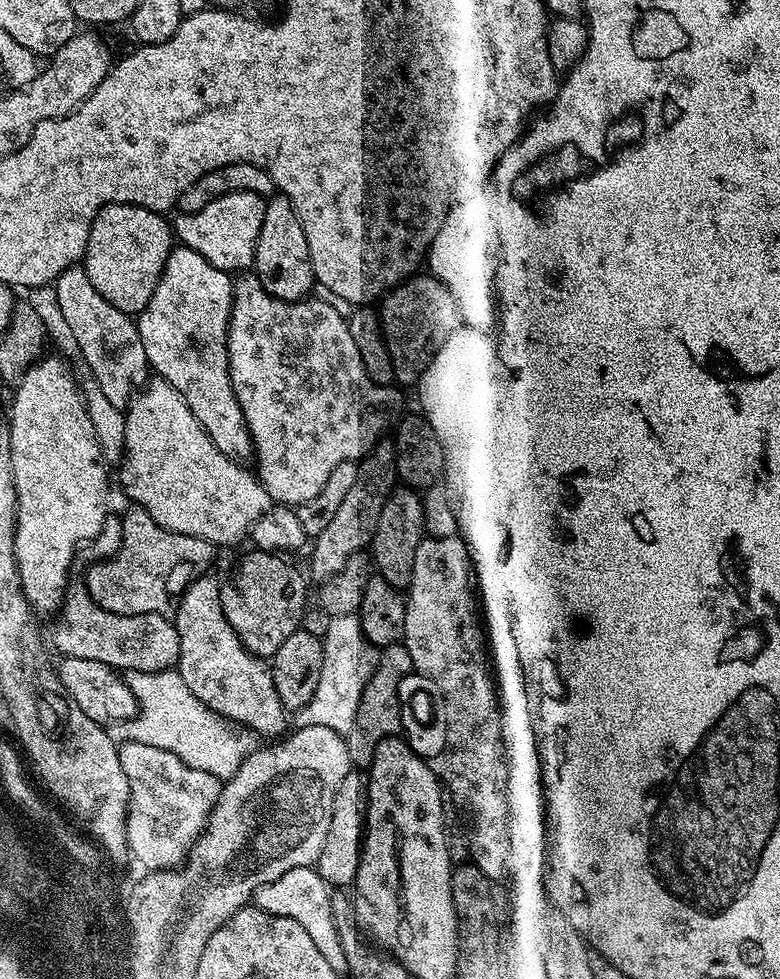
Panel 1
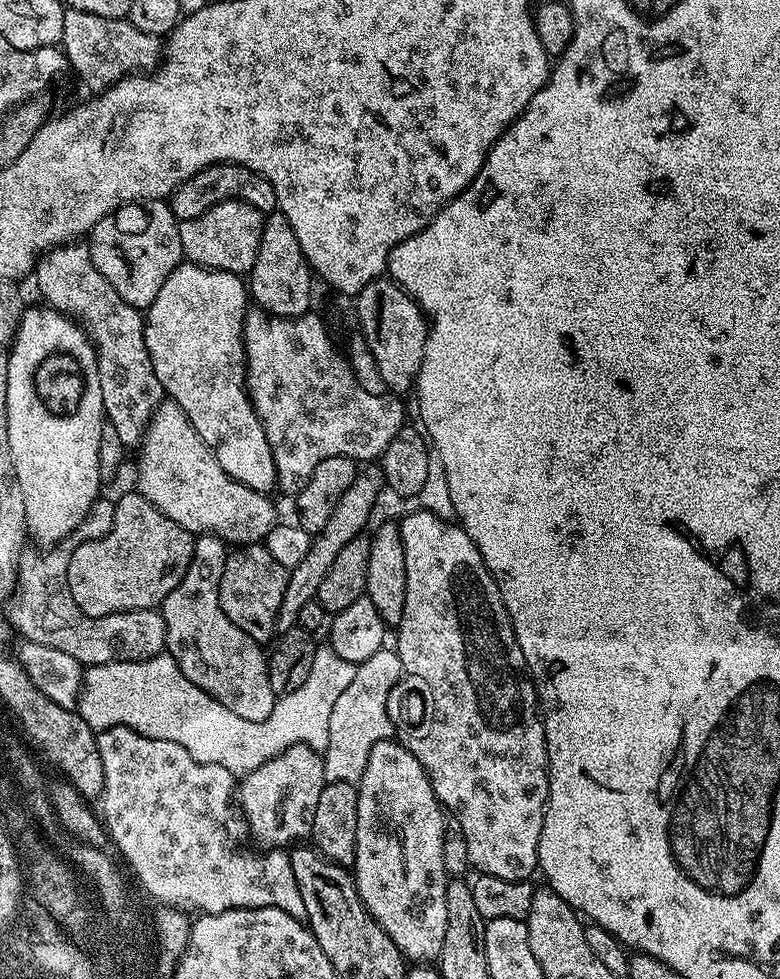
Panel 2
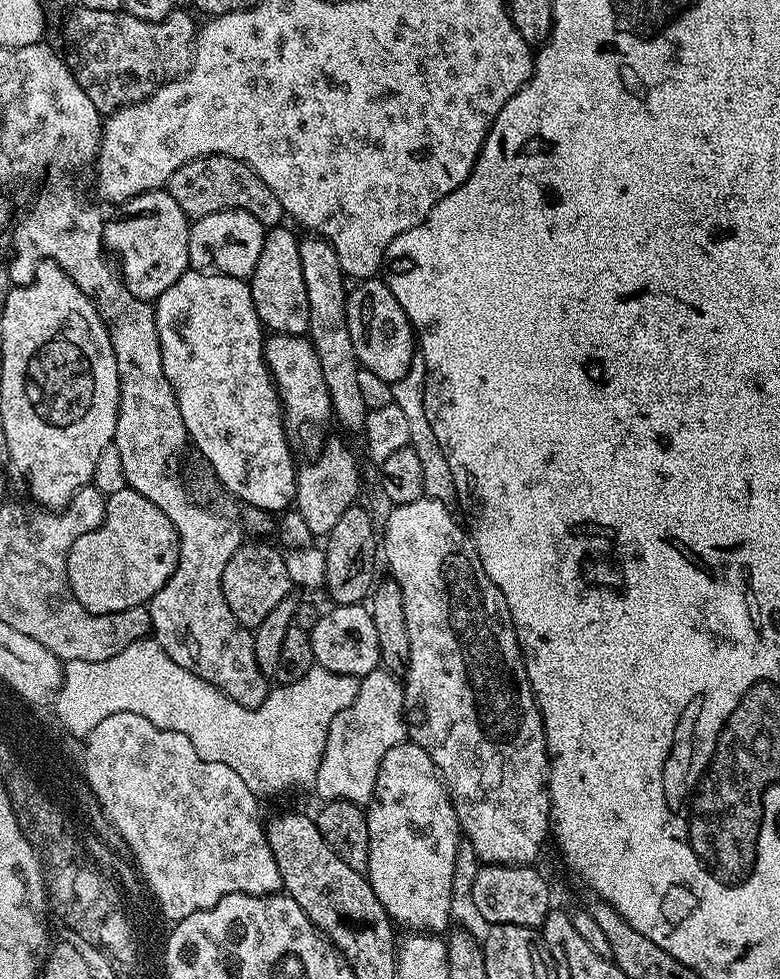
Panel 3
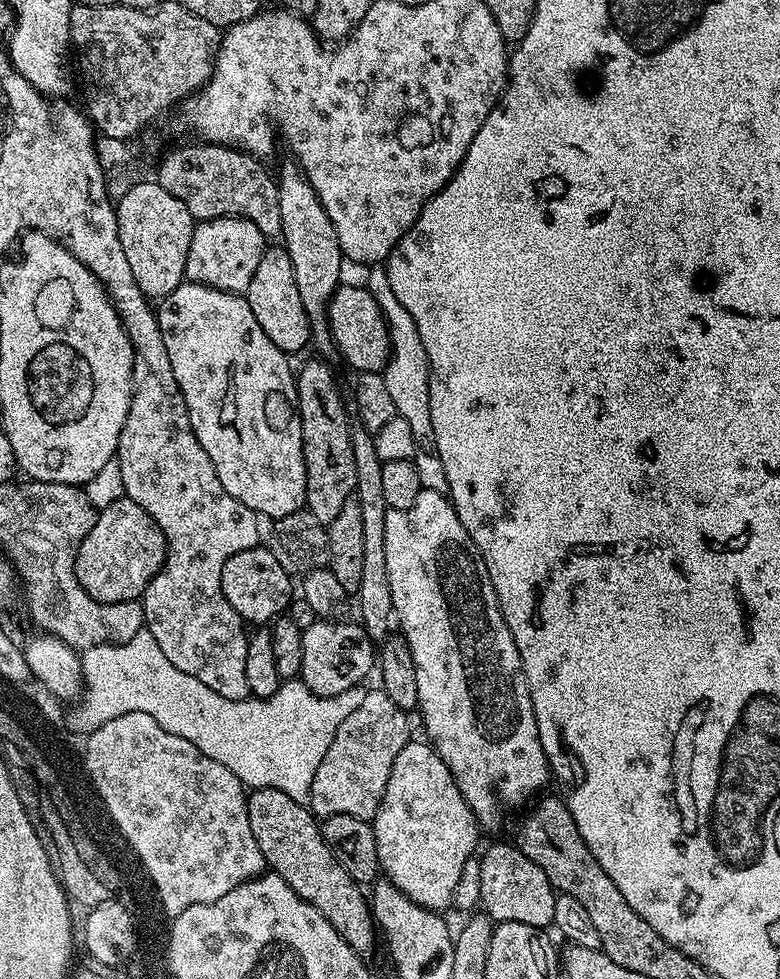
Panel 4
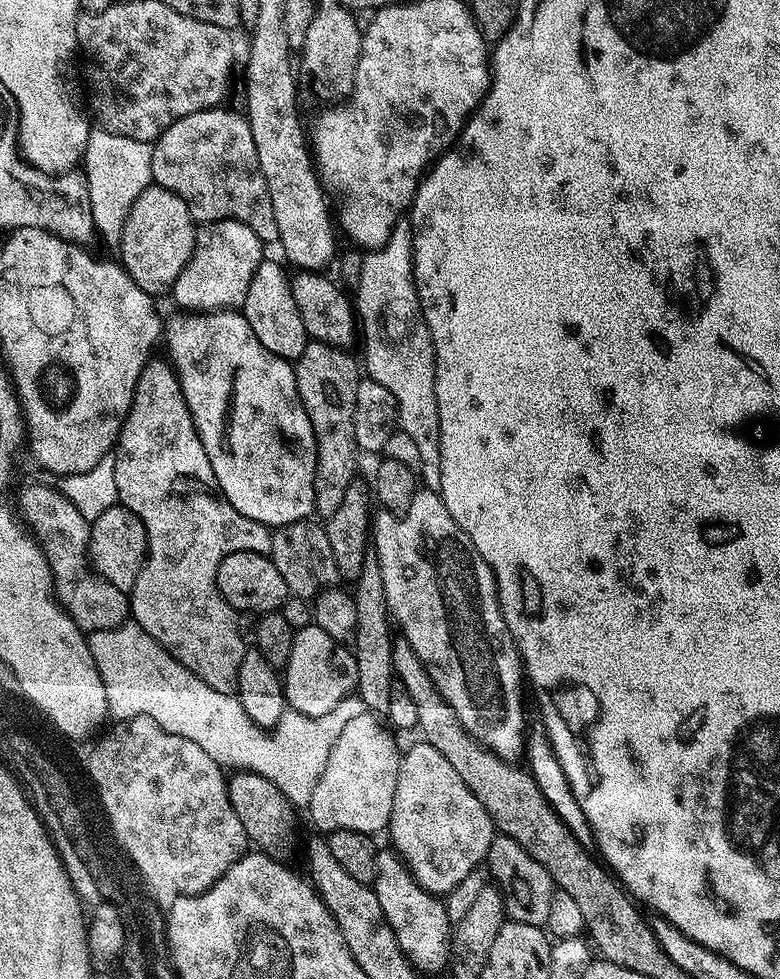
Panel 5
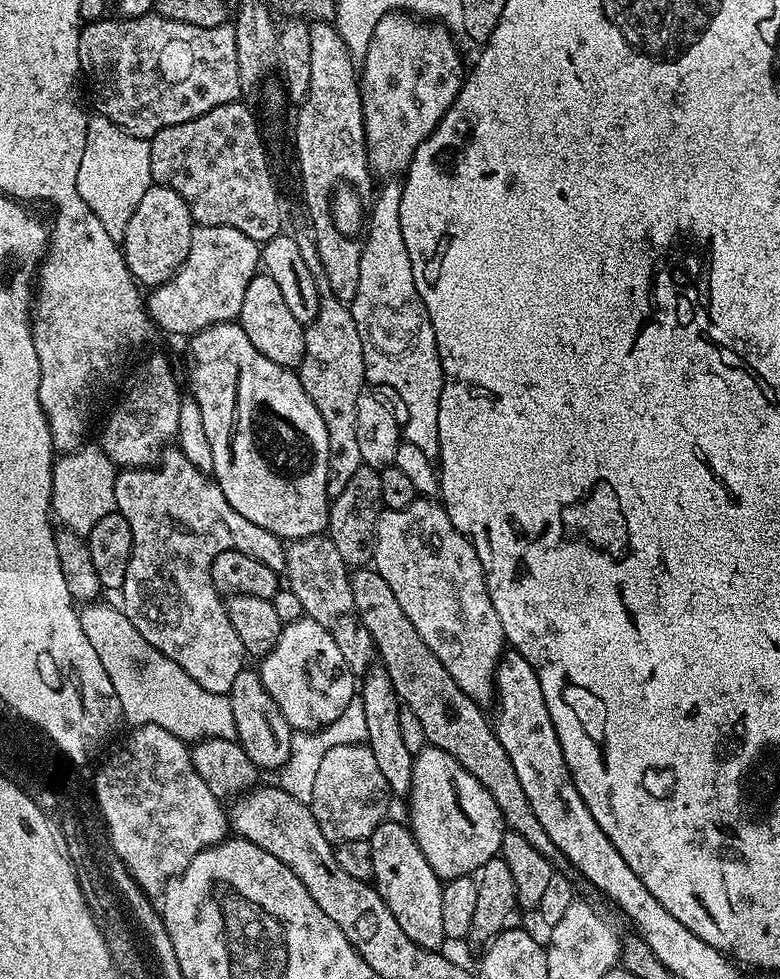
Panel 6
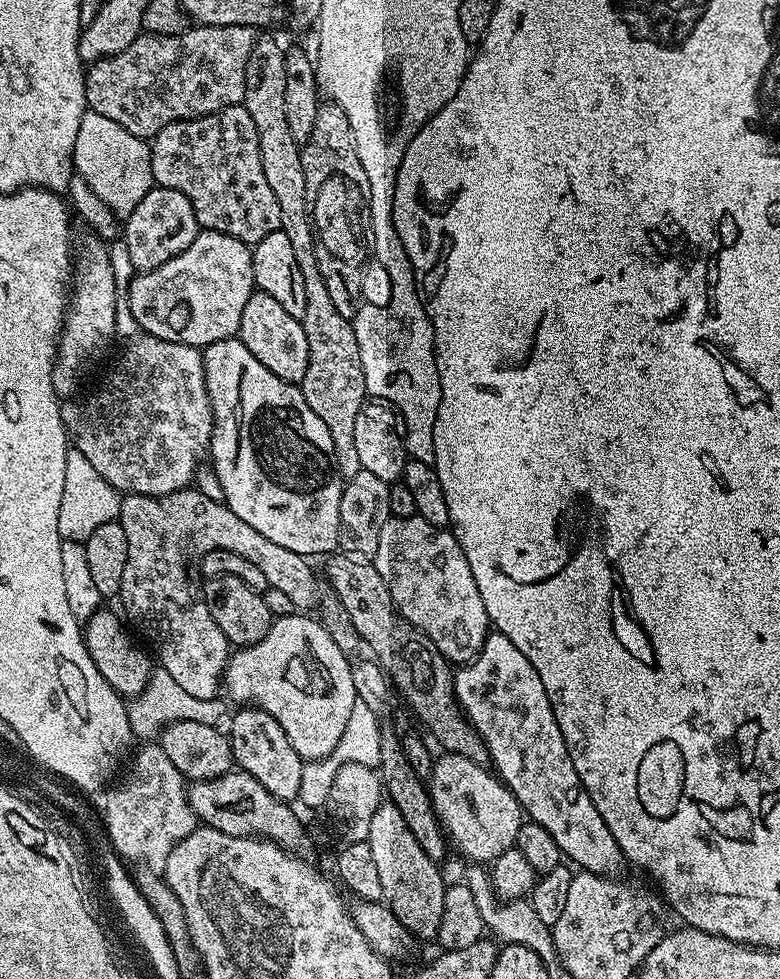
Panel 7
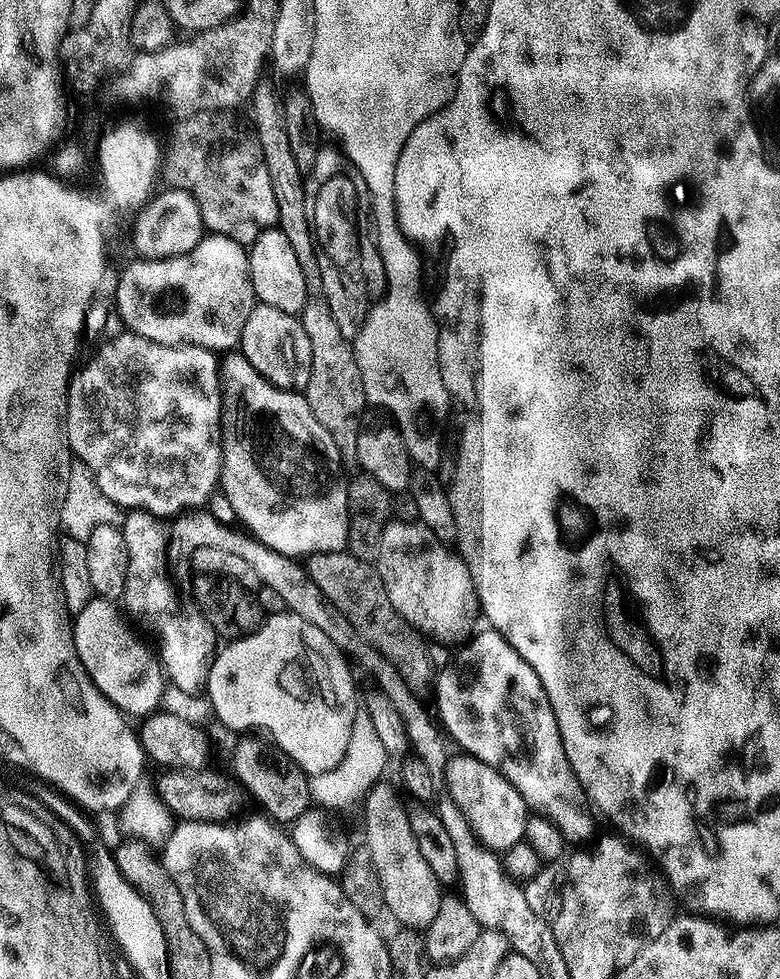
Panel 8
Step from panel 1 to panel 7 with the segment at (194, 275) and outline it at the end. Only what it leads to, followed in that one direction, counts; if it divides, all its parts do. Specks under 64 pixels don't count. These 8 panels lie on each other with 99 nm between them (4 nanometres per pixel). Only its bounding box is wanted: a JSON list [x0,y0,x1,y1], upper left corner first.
[202,338,344,558]

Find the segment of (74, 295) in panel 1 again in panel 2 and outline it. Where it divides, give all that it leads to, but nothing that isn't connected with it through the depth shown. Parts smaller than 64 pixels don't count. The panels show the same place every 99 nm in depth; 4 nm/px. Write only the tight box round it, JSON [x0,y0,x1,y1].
[34,242,165,449]

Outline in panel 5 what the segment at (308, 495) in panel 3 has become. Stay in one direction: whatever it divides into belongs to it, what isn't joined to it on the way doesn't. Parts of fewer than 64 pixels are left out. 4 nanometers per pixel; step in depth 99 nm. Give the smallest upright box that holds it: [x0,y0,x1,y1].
[295,340,362,518]

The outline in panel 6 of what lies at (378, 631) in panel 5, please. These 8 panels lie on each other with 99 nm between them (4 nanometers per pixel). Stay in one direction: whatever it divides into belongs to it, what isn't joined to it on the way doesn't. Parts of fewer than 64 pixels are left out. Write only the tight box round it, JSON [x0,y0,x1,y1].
[358,662,413,797]

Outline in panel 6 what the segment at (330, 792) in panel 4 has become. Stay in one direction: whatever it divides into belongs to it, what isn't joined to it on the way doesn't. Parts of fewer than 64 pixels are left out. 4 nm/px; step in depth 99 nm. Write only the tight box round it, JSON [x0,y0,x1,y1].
[308,744,389,844]

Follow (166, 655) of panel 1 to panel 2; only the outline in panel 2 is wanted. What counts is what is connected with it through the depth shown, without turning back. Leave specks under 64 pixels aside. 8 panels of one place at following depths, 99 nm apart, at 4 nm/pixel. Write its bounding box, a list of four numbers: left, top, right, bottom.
[6,557,166,666]

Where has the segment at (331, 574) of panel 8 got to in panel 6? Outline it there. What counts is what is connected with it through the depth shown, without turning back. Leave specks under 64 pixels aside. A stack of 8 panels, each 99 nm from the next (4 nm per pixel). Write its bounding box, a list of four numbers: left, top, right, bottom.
[349,567,558,861]

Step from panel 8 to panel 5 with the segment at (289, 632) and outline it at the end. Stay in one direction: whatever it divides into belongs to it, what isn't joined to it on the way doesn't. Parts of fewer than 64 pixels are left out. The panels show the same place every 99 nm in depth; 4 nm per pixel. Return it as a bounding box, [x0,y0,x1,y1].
[282,623,357,716]

